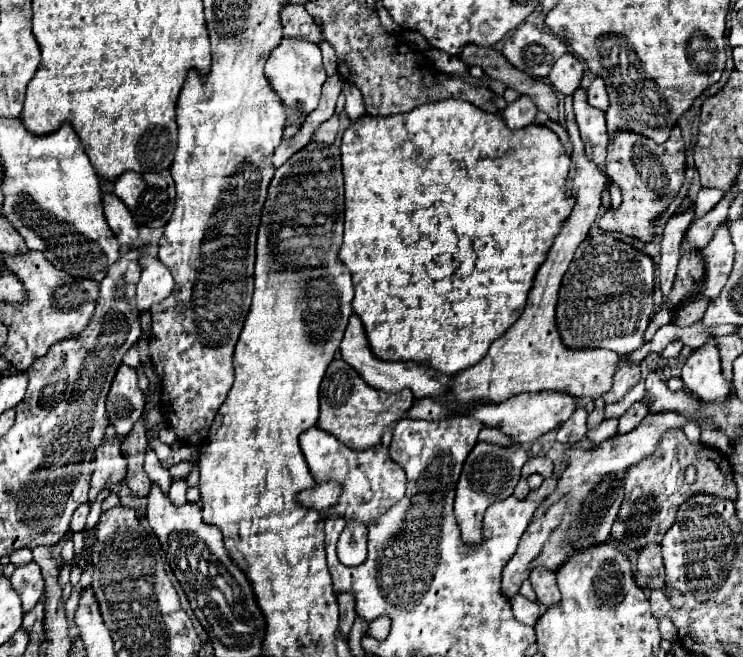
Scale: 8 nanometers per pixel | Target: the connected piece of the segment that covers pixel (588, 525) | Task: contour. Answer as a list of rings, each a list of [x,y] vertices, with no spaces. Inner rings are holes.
[[[656,412],[648,414],[632,432],[616,434],[596,448],[566,448],[564,472],[556,490],[536,510],[536,516],[528,526],[528,532],[524,532],[516,554],[506,562],[502,570],[502,594],[506,598],[514,598],[534,566],[548,566],[550,570],[556,570],[560,560],[564,560],[572,548],[588,548],[588,544],[600,544],[608,540],[612,522],[624,498],[626,468],[650,456],[658,448],[664,432],[684,428],[684,424],[690,420],[694,422],[692,416],[684,416],[680,412]]]

